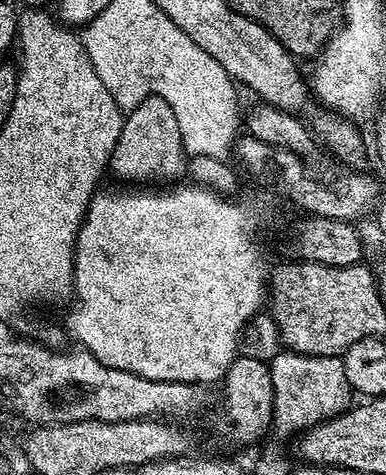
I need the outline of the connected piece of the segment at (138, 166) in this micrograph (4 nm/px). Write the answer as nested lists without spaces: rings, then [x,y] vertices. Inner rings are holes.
[[[148,97],[135,109],[125,114],[120,139],[112,151],[108,169],[111,174],[114,172],[122,183],[142,183],[138,181],[174,183],[181,178],[178,176],[185,171],[186,162],[188,156],[175,112],[164,99]]]

